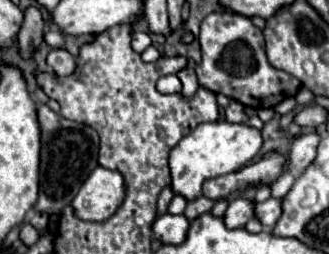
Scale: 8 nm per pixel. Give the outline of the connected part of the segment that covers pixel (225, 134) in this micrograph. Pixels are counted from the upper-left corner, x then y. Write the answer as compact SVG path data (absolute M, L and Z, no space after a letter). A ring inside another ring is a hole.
M201 123L189 135L177 143L177 147L169 155L169 169L171 169L171 189L175 195L185 197L187 201L199 199L203 193L203 183L209 177L227 175L245 163L249 163L261 149L263 139L261 131L247 127L243 123Z

